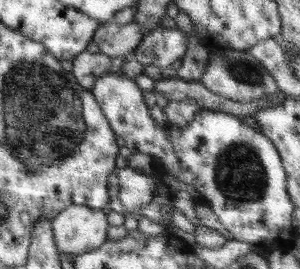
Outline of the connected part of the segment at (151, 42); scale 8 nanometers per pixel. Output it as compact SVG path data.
M160 27L145 38L134 50L133 56L141 65L153 65L161 69L171 67L187 51L189 39L181 29Z

